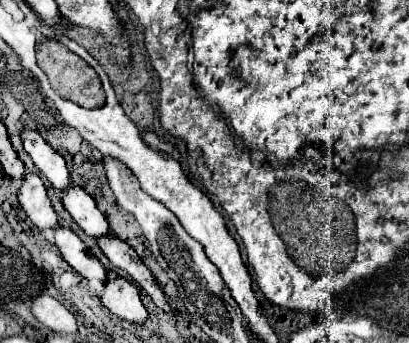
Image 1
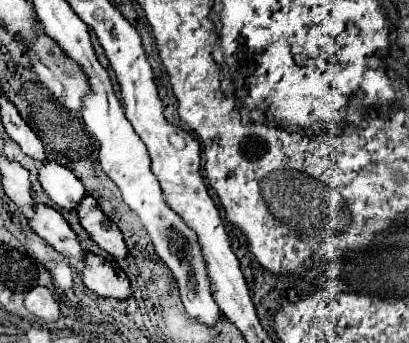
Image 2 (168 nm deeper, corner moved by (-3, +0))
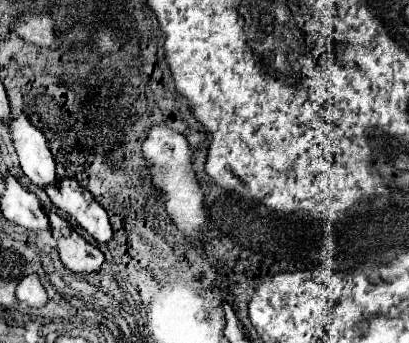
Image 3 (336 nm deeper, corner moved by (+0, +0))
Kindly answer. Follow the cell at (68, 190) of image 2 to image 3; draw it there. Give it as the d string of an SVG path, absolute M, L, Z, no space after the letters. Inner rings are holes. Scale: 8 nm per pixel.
M23 114L11 118L9 130L25 176L39 188L57 186L61 178L57 176L55 160L47 148L45 136Z

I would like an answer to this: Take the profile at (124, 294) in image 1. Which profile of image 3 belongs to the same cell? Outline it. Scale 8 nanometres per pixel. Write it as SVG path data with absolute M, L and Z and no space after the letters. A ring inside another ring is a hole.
M47 212L51 220L51 234L59 242L59 258L71 272L85 276L85 274L99 274L105 264L105 256L97 246L85 242L75 230L71 230L69 222L59 218L55 212Z

